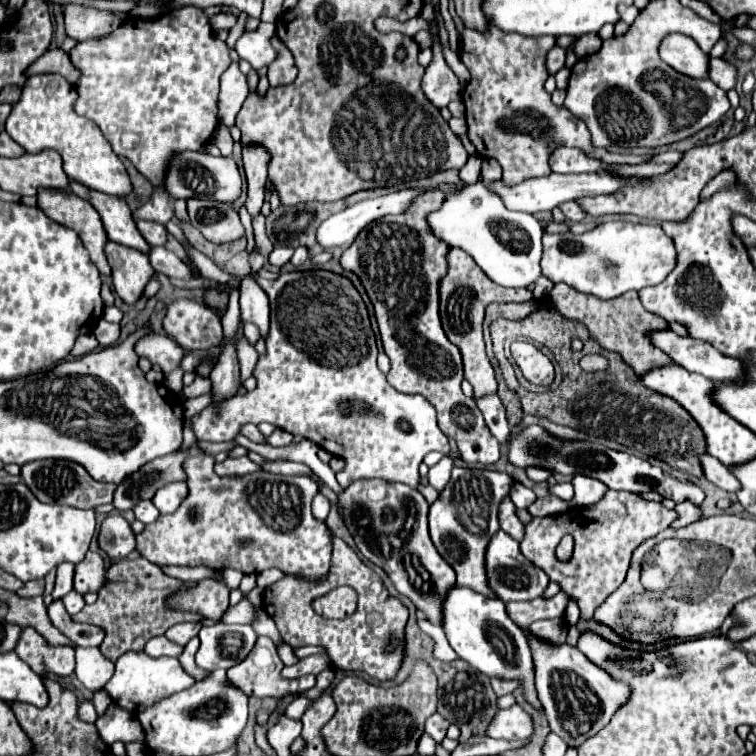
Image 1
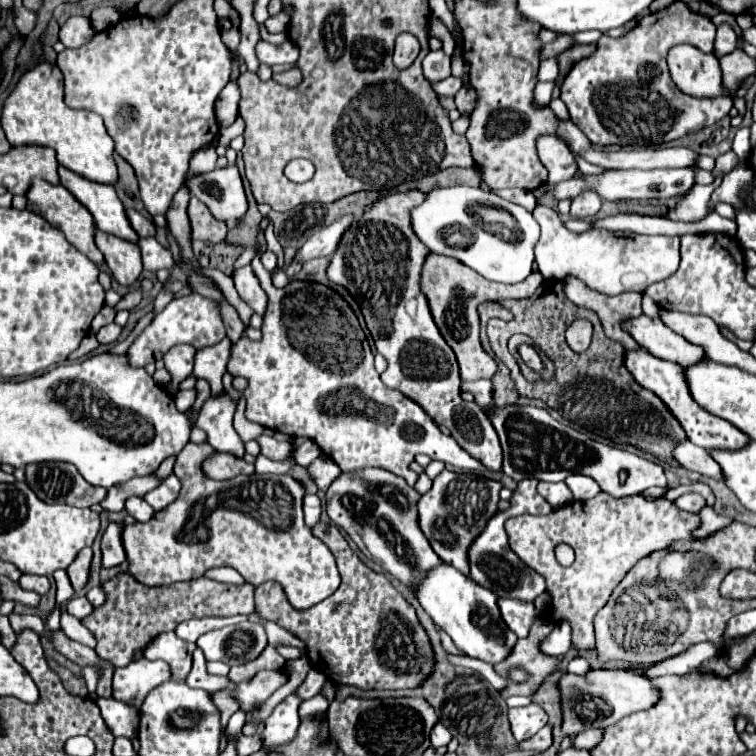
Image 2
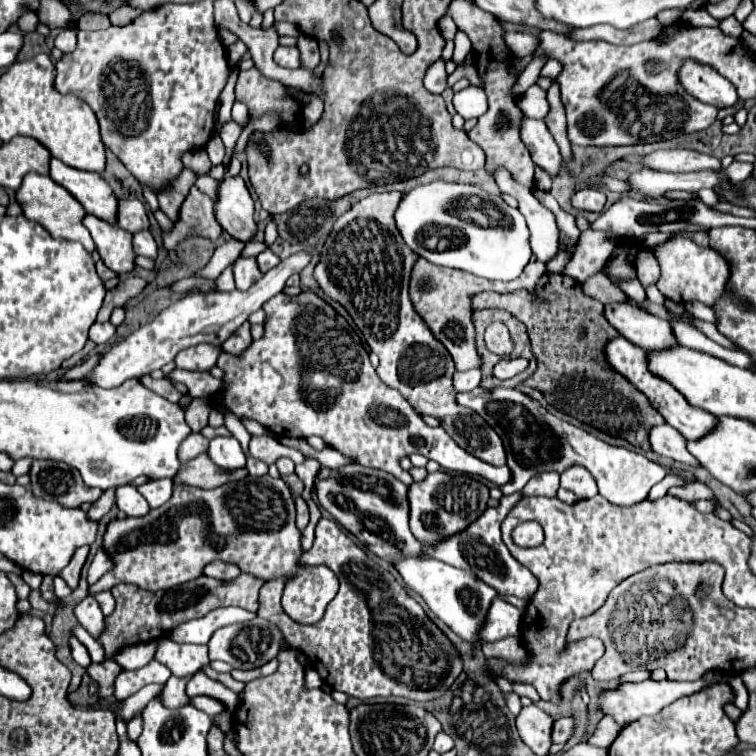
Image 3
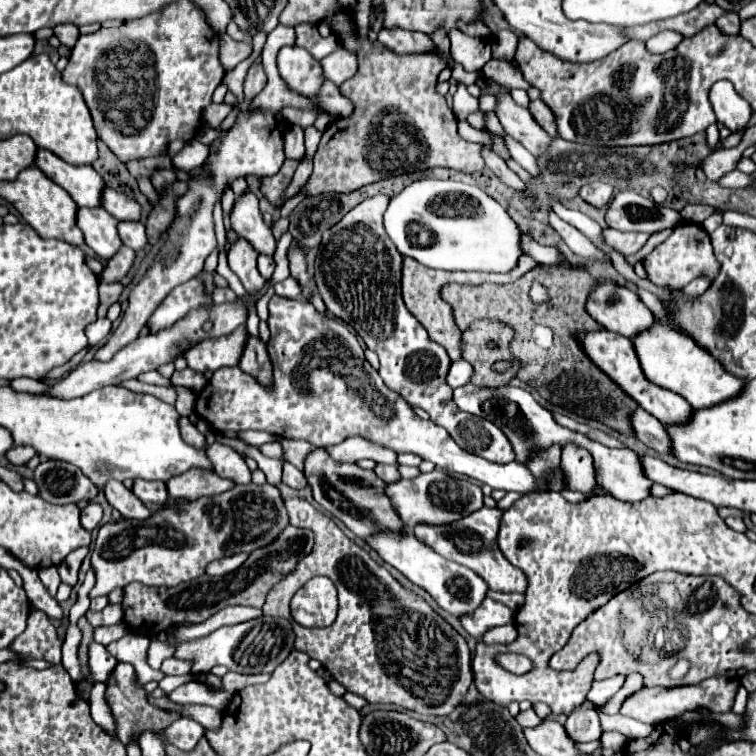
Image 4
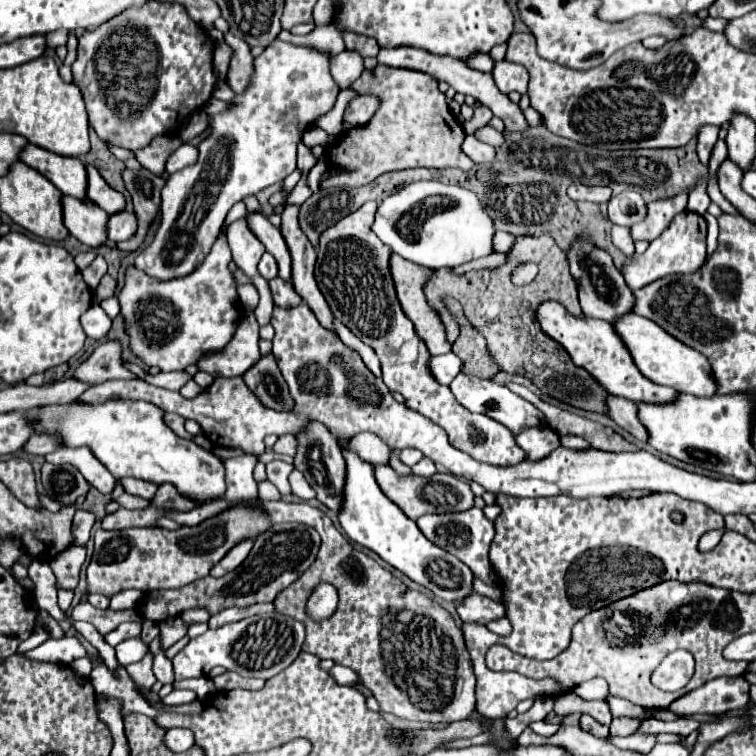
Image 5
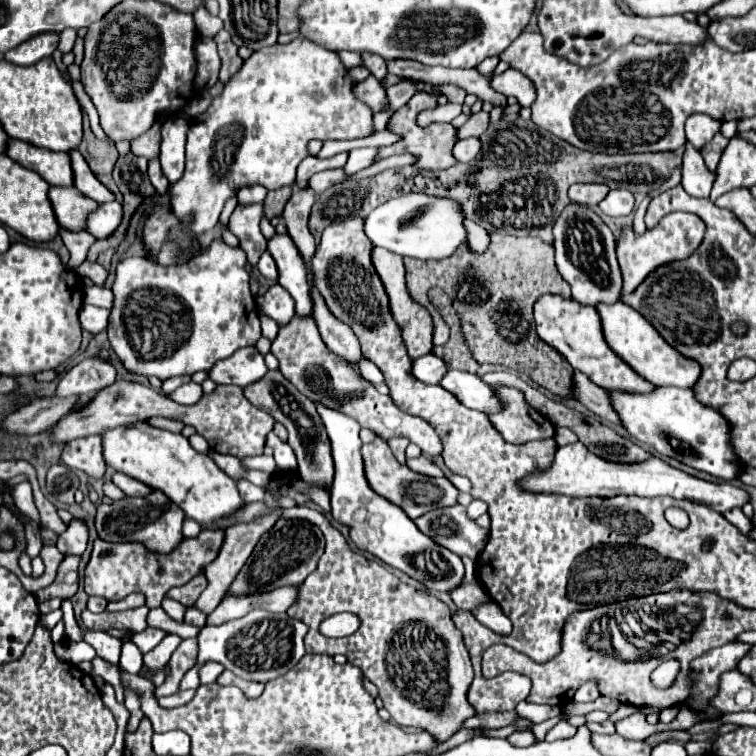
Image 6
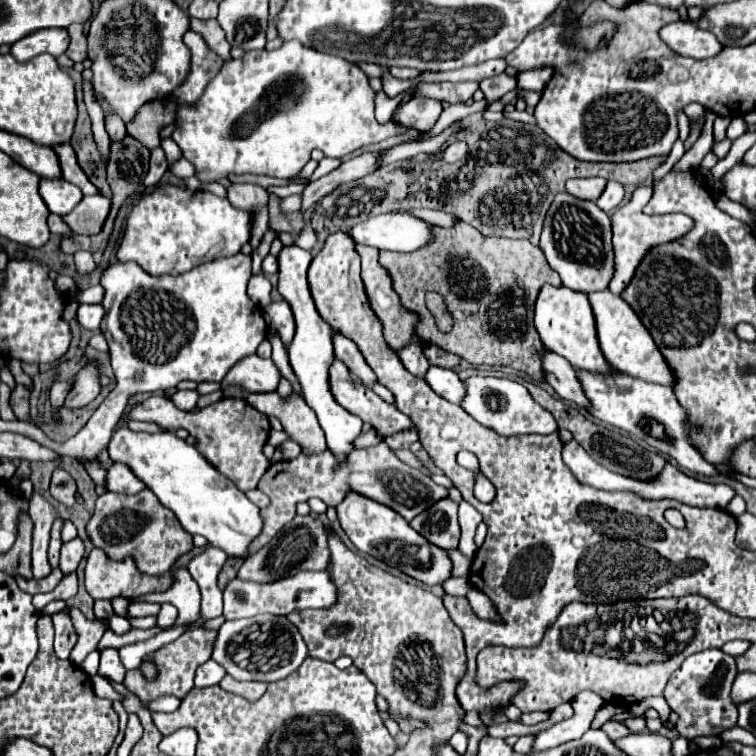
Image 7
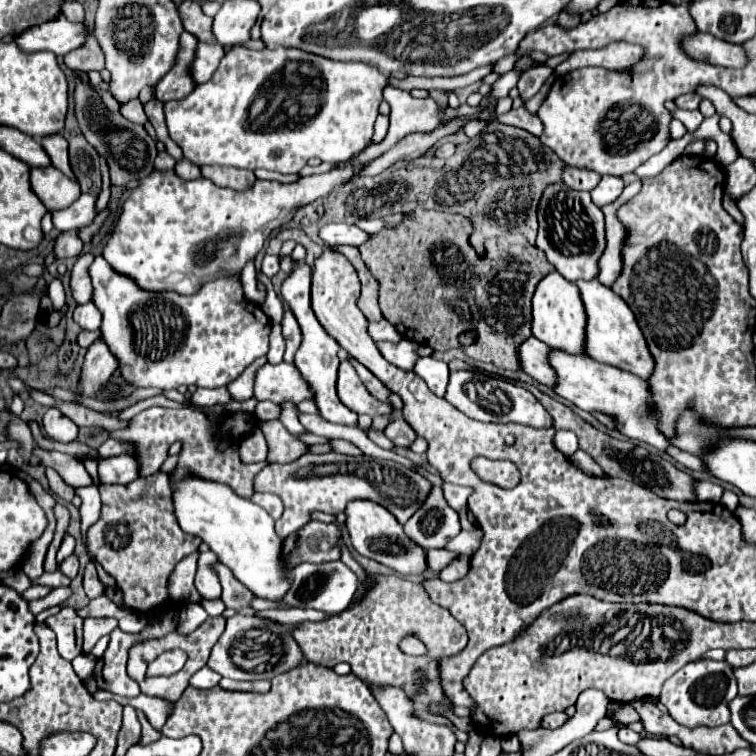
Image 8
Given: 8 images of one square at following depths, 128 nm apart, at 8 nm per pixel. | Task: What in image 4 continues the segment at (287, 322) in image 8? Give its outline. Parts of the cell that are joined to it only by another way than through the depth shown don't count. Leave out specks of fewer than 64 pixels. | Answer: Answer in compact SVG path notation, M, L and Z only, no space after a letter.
M288 276L286 280L282 280L282 282L278 282L278 284L274 286L274 292L276 292L278 296L284 296L284 298L300 298L302 288L300 288L300 284L298 284L296 278Z

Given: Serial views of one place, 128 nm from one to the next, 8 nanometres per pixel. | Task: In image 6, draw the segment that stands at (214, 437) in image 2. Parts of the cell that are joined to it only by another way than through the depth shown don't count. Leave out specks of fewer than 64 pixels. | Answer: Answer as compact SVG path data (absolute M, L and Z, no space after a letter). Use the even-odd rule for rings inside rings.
M250 456L250 458L240 458L242 466L248 468L248 470L266 470L266 472L272 472L276 468L274 464L274 458L272 456ZM246 478L236 480L236 486L238 486L238 492L242 494L242 500L244 500L244 502L260 502L260 500L264 500L262 488L254 486L254 484L248 482Z

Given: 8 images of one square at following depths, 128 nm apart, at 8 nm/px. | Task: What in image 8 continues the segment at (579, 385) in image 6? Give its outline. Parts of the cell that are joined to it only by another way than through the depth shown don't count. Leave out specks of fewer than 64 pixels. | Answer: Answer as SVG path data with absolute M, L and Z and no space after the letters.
M530 336L520 348L518 348L518 358L520 358L520 366L522 370L532 376L534 380L538 380L540 384L554 388L554 382L558 378L554 378L554 370L550 366L550 362L546 362L546 358L550 358L550 346L546 346L544 342L540 342L538 338Z

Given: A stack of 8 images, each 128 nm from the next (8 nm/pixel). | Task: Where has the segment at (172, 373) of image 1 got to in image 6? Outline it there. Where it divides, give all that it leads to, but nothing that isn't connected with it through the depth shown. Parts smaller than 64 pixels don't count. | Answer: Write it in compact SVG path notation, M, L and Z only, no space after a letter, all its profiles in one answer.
M246 346L238 350L238 354L216 362L214 370L210 370L210 378L216 384L236 384L236 386L248 386L256 380L260 380L268 372L268 366L264 364L264 356L258 352L256 346Z

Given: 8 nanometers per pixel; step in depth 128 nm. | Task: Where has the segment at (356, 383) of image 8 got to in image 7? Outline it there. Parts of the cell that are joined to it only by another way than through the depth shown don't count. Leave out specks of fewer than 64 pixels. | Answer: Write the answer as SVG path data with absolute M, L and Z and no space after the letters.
M334 360L330 366L330 390L334 394L334 400L346 408L348 412L354 412L358 418L362 418L362 422L368 422L372 428L376 428L384 438L396 432L404 432L404 430L414 430L414 422L410 422L410 418L406 418L406 414L402 414L394 404L384 402L378 394L372 392L372 388L364 386L364 384L354 384L352 374L348 370L348 366L340 360Z

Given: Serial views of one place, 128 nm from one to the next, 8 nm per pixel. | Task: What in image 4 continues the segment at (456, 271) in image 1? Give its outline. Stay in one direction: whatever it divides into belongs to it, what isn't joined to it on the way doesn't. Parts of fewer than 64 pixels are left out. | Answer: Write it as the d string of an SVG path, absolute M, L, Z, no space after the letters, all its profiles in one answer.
M522 254L520 258L520 264L516 266L514 272L508 272L508 274L482 274L482 272L448 272L448 270L432 270L432 268L426 268L422 266L420 262L414 262L414 258L404 258L404 266L402 266L402 296L404 296L404 302L406 302L406 308L416 316L416 320L428 330L430 338L438 344L442 344L448 352L448 356L452 360L462 360L462 330L458 330L456 322L454 322L454 312L450 312L450 304L448 302L442 302L442 286L450 284L450 282L458 282L458 284L472 284L472 286L478 286L478 284L486 284L486 282L492 282L492 284L510 284L510 282L516 282L518 278L522 278L522 274L534 270L538 266L538 262L528 256L528 254Z

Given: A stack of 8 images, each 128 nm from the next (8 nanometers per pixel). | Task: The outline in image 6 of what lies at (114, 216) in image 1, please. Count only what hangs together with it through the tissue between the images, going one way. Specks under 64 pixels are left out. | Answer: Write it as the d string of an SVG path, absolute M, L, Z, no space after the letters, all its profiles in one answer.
M10 140L6 154L14 162L38 172L50 186L74 186L74 172L66 152L52 152L24 140Z

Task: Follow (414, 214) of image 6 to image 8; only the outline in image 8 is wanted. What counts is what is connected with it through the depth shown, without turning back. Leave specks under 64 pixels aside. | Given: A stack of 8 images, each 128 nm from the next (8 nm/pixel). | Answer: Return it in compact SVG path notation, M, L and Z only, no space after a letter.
M328 224L320 230L320 238L324 240L326 246L340 246L340 244L360 246L370 236L372 234L360 230L358 226L350 226L350 224Z

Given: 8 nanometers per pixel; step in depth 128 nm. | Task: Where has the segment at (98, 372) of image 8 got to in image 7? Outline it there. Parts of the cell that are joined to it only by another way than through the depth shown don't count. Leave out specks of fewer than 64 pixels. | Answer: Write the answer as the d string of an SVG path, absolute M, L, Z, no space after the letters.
M86 364L78 376L76 382L70 390L70 394L64 400L64 408L82 408L90 404L98 394L100 394L100 384L98 384L98 366L96 364Z

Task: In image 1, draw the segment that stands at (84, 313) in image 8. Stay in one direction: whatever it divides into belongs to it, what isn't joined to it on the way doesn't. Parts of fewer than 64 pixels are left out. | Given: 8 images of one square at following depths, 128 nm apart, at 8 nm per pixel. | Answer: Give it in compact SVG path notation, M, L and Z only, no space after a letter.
M100 320L98 326L94 328L94 334L96 334L96 340L100 342L100 346L108 348L108 346L112 346L118 340L120 326L118 324L110 324L106 320Z

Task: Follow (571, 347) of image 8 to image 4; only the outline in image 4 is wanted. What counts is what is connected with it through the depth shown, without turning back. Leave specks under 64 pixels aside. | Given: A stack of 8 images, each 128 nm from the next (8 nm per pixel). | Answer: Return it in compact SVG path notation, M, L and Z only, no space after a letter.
M602 330L602 332L590 332L590 334L582 334L582 346L586 350L586 354L590 354L590 360L594 360L594 364L606 372L618 386L622 386L622 390L626 394L630 394L646 412L650 412L652 416L656 416L662 424L674 424L674 422L686 422L686 418L690 418L692 414L692 406L680 396L674 394L666 388L660 388L656 384L652 384L640 368L636 350L632 346L632 340L628 340L626 336L614 334L610 330Z

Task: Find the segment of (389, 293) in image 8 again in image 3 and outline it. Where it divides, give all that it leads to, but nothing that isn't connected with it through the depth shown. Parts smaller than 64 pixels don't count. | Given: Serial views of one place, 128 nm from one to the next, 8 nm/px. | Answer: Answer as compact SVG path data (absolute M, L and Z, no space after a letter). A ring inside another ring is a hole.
M544 274L536 286L534 292L528 290L516 290L516 292L508 292L499 294L496 292L484 291L476 294L472 298L472 306L474 310L480 308L502 308L508 310L510 314L514 314L522 324L526 324L528 328L528 336L532 342L532 350L534 356L538 360L538 370L524 382L530 388L536 388L544 394L544 398L548 400L550 406L554 406L556 410L576 418L578 422L592 426L596 430L602 430L610 436L618 436L628 440L632 446L640 446L642 450L650 450L650 426L658 426L658 424L666 424L666 420L654 410L654 406L650 406L650 400L638 390L634 388L622 374L618 374L606 360L606 344L614 338L618 338L618 332L610 326L610 322L606 322L606 318L602 316L602 304L586 294L582 294L580 284L568 276L562 274ZM532 296L542 298L542 302L532 302ZM578 328L586 328L586 336L580 338L578 336Z

